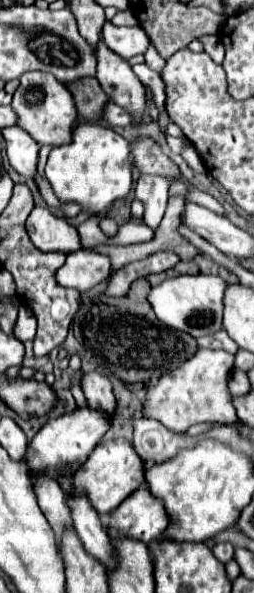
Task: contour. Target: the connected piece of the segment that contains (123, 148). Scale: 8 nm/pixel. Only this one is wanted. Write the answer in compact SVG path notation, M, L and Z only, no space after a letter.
M79 123L73 129L69 145L51 149L45 177L61 201L77 201L91 213L105 211L115 199L125 197L131 189L131 159L129 141L113 127L103 123Z

